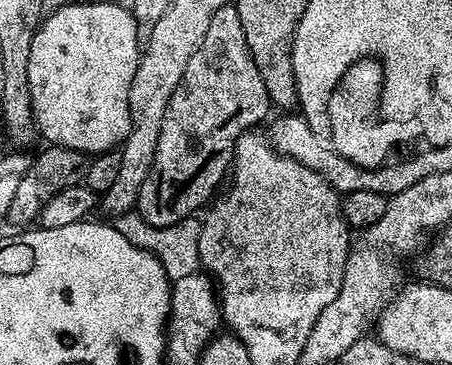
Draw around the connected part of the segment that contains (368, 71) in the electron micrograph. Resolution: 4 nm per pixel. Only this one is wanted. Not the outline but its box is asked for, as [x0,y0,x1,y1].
[327,57,413,169]

